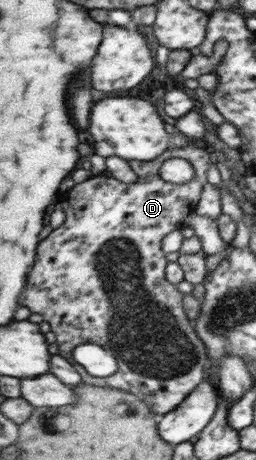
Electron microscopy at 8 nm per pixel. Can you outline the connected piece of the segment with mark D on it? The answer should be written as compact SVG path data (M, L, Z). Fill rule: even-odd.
M188 143L181 148L164 150L160 157L152 161L127 163L136 174L134 182L118 181L105 172L90 176L68 190L66 200L62 200L66 219L40 244L40 254L28 278L26 292L22 294L24 302L20 304L31 312L42 315L43 320L50 324L52 332L56 334L58 354L72 363L82 384L130 392L140 398L140 402L146 404L154 414L166 414L181 404L198 386L198 382L204 378L204 368L208 360L204 354L204 344L200 342L199 336L194 336L194 330L184 316L183 295L174 283L164 280L164 266L167 264L160 249L160 242L166 234L181 228L184 217L193 212L196 202L199 202L198 196L202 196L202 188L207 184L207 171L212 163L212 156ZM169 158L188 160L194 170L192 180L176 184L160 179L158 169L162 162ZM86 343L97 344L112 353L117 370L111 376L99 378L87 375L72 359L72 348Z

